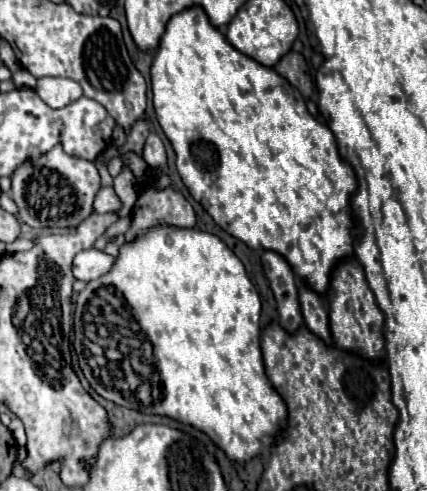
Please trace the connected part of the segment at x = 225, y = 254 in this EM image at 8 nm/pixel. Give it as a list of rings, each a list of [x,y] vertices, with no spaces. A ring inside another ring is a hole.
[[[156,224],[148,228],[142,236],[136,236],[132,242],[124,242],[118,250],[118,256],[110,272],[106,272],[96,280],[90,280],[76,298],[74,352],[78,356],[78,366],[82,374],[86,376],[88,384],[96,394],[124,408],[132,408],[144,414],[170,416],[174,420],[190,424],[206,432],[228,454],[228,458],[236,462],[246,462],[264,448],[270,448],[278,430],[286,424],[286,406],[264,374],[264,362],[260,352],[260,296],[254,284],[250,282],[240,258],[218,236],[210,232],[194,228],[178,228],[170,224]]]

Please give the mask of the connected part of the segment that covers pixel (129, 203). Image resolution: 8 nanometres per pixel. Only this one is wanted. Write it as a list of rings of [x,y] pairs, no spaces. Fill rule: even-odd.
[[[124,166],[124,170],[114,178],[114,190],[122,202],[120,210],[116,212],[118,218],[126,218],[130,216],[130,208],[134,206],[134,196],[138,194],[138,188],[136,188],[136,180],[132,176],[132,172]]]

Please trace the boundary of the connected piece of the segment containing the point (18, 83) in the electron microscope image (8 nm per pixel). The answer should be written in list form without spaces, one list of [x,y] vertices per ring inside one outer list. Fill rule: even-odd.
[[[21,68],[17,72],[13,73],[12,81],[17,88],[36,86],[37,79],[34,78],[27,70]]]

